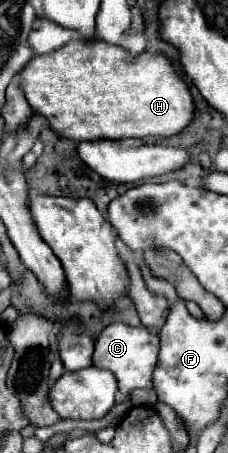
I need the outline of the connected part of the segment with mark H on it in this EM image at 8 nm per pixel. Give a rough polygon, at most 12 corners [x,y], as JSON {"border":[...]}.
{"border":[[70,40],[20,72],[60,136],[168,138],[194,100],[164,52]]}

